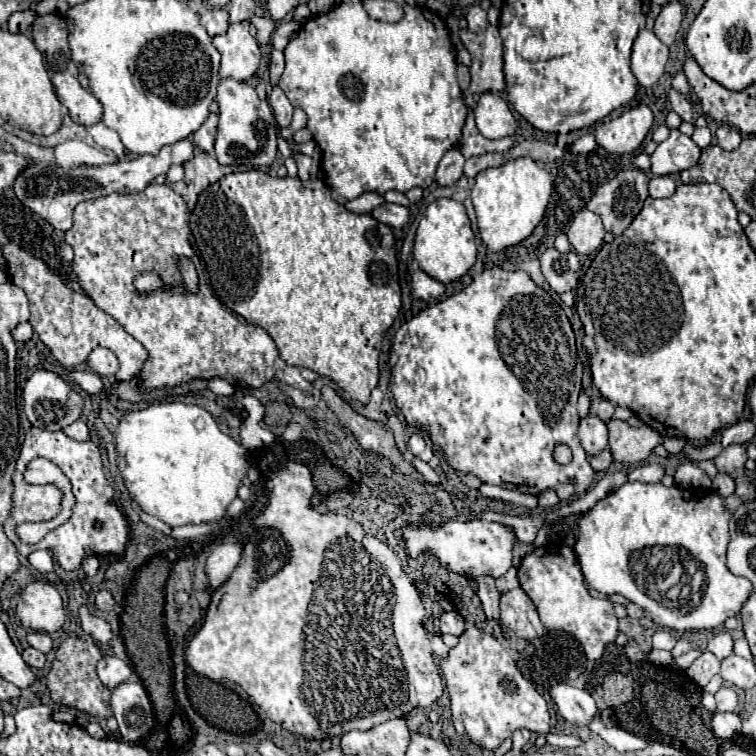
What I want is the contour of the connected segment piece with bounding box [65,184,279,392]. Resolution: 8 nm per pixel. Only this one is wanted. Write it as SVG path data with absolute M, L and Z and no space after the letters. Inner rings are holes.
M149 184L143 192L133 198L109 194L105 198L95 198L77 204L73 210L73 226L65 232L65 242L75 250L75 260L71 268L79 278L79 284L85 294L147 348L149 356L137 374L141 392L173 388L197 378L223 378L229 384L241 388L261 388L265 384L265 370L273 366L273 362L279 358L277 346L263 328L243 322L235 312L227 310L213 296L207 284L209 278L205 264L195 254L191 244L187 202L167 184ZM179 256L189 256L197 264L199 294L181 294L181 290L177 290L177 270L173 270L173 266ZM145 270L157 270L157 274L161 274L161 278L173 284L173 288L169 292L157 292L153 296L137 296L137 292L133 290L133 278Z

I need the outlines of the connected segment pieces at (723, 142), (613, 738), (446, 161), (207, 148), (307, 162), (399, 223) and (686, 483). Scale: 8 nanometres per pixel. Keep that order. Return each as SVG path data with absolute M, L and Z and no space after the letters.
M723 124L723 126L717 128L715 134L717 134L717 144L719 144L723 150L735 150L735 148L739 148L739 144L741 144L741 134L739 134L739 130L733 128L733 126Z
M595 718L591 724L589 724L589 730L599 734L609 746L613 746L615 750L619 752L629 752L629 750L641 750L641 748L647 748L651 742L641 738L641 736L635 736L635 734L629 734L617 726L603 726L601 718Z
M451 148L449 152L445 152L435 172L435 180L439 182L439 186L453 186L461 178L463 164L465 164L465 158L457 148Z
M209 114L209 118L201 124L197 132L193 132L191 142L201 152L213 152L215 142L215 130L217 130L217 114Z
M293 151L293 157L297 164L298 177L303 181L310 179L313 160L310 157L296 151Z
M383 204L383 206L375 208L371 212L371 216L391 228L403 228L409 222L409 210L399 204Z
M681 464L675 472L675 484L681 488L711 488L711 478L697 464Z

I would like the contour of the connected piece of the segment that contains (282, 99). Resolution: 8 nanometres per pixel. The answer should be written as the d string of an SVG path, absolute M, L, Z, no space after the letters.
M273 86L271 92L269 92L269 104L273 108L273 114L275 114L275 120L281 128L289 126L291 124L291 118L293 118L293 104L287 100L287 96L283 94L283 90L279 86Z

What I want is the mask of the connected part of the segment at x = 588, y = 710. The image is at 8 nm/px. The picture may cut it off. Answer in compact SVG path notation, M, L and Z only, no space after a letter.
M557 682L549 690L549 694L551 694L553 702L557 704L559 714L575 726L587 726L597 714L597 706L595 706L595 700L591 698L591 694L585 690L573 688L567 682Z

